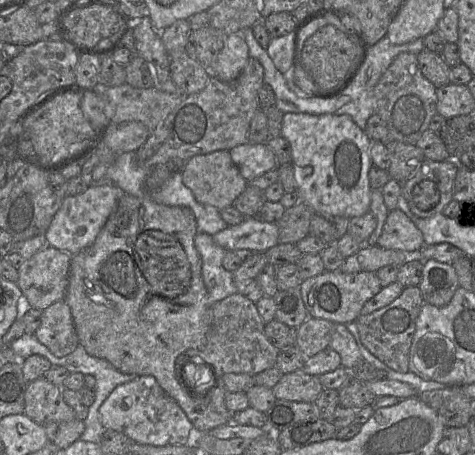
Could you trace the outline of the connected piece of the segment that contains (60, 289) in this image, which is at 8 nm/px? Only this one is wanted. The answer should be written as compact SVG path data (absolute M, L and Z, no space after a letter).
M47 246L24 260L18 267L19 286L23 307L44 310L64 300L68 286L71 255Z

